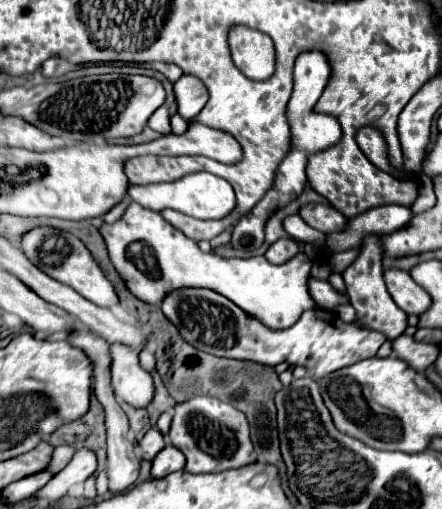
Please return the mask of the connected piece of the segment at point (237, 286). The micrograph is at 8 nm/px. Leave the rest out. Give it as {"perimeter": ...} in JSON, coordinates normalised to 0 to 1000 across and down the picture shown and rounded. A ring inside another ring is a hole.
{"perimeter":[[[301,395],[269,434],[251,442],[233,438],[229,446],[229,462],[247,489],[247,509],[310,587],[355,599],[382,572],[400,564],[468,564],[509,580],[554,615],[581,623],[613,646],[649,646],[681,623],[686,611],[722,607],[717,595],[708,595],[695,564],[708,513],[686,493],[640,521],[613,521],[600,505],[505,509],[491,497],[459,497],[441,473],[423,470],[369,426],[360,438],[355,426],[355,415],[337,415]],[[305,473],[314,473],[314,493],[301,497],[292,493],[292,481]]]}

